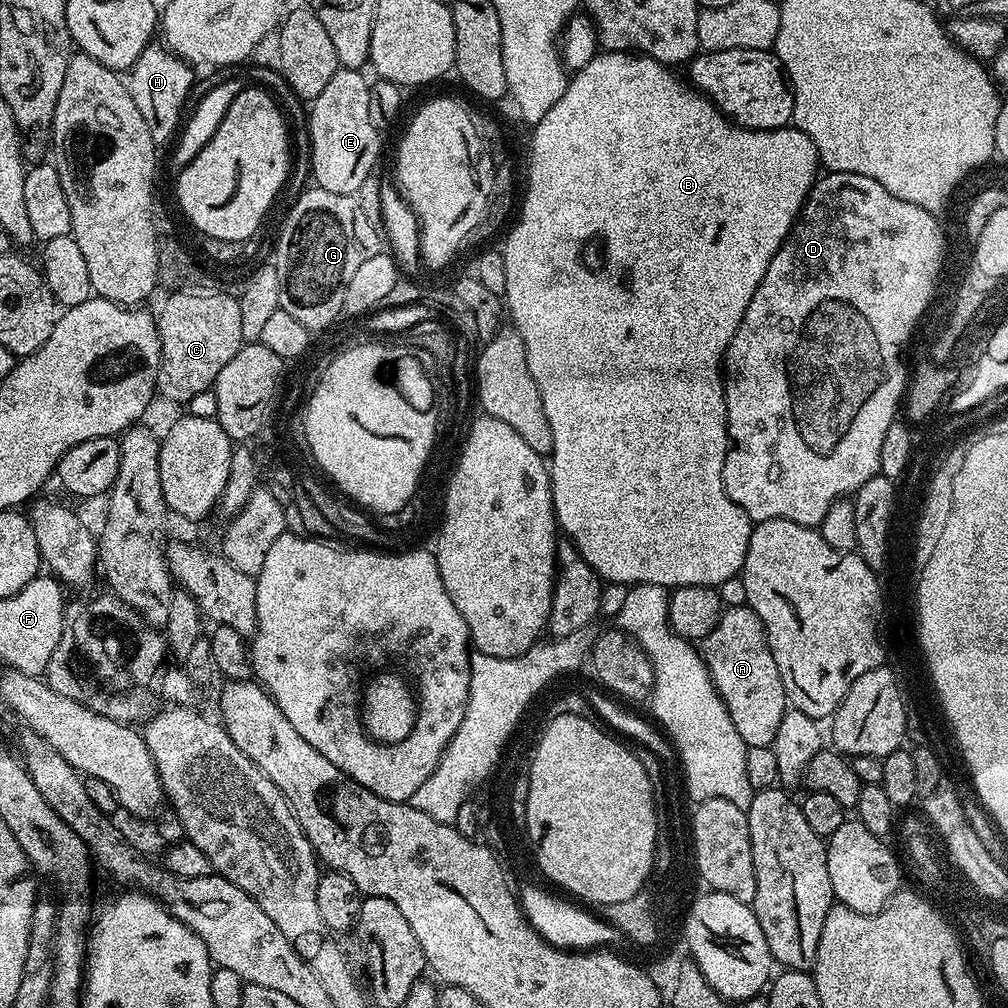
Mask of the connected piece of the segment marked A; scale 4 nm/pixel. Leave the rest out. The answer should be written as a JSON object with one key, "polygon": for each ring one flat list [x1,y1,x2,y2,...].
{"polygon":[[747,606,724,608,718,626,714,626,712,633,702,642,702,655,712,684,730,714,730,722,734,722,734,730,742,734,742,742,749,748,772,745,778,734,778,722,782,722,790,705,788,695,784,693,782,678,778,674,778,666,774,662,774,654,768,645,768,635,764,632,756,611]]}

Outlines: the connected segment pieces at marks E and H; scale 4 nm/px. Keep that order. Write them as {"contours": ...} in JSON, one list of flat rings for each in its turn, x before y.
{"contours":[[[342,68,330,78,326,90,318,94,318,98,311,101,312,113,308,116,308,136,312,139,312,172,316,175,315,183,319,187,330,190,334,194,347,196,359,193,362,182,373,175,376,159,380,156,381,129,370,122,370,80,364,77,365,73,358,68]],[[160,42,146,45,130,69,130,75,132,75,130,87,134,106,142,110,142,118,146,118,146,126,150,126,150,134,157,146,163,145,164,140,170,139,173,135,172,140,181,127,180,111,183,110,184,99,192,88,191,71,193,69,187,60,179,58]]]}

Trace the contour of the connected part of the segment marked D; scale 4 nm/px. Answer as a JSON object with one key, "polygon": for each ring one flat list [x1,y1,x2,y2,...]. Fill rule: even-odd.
{"polygon":[[828,172,821,175,808,191,796,223,792,225,791,232,774,258,770,258,770,266,766,266,766,274,762,282,758,282,758,290,754,290,754,298,750,298,750,306,746,306,746,314,722,356,728,439,730,444,740,444,740,452,729,448,722,478,726,494,747,514,749,520,789,520,807,528,816,528,822,518,826,518,826,510,830,510,834,501,851,497,870,477,879,473,882,438,886,438,886,430,897,423,896,411,901,411,906,393,899,362,900,345,904,345,912,320,915,320,920,308,924,307,940,248,946,243,946,236,936,220,939,219,933,213,922,210,922,206,894,198,886,186,862,174]]}

